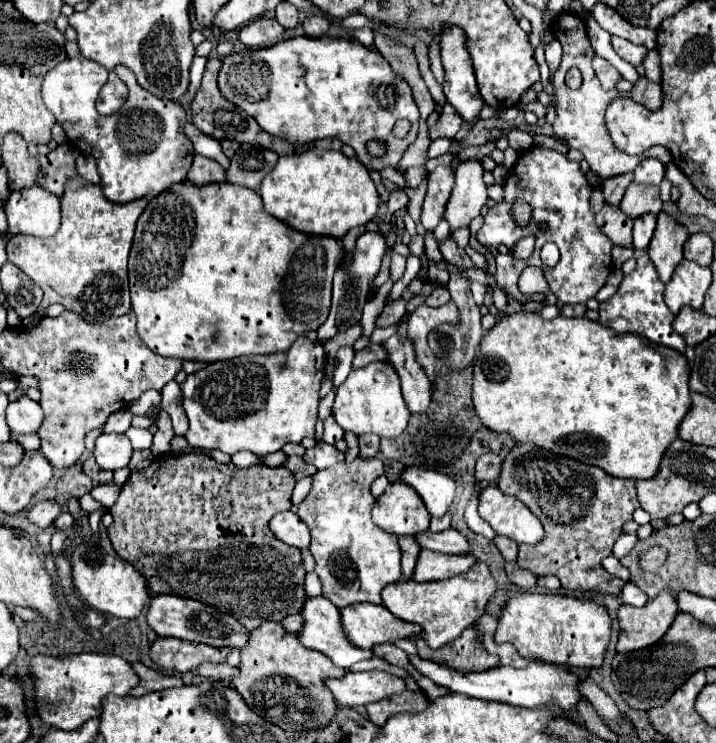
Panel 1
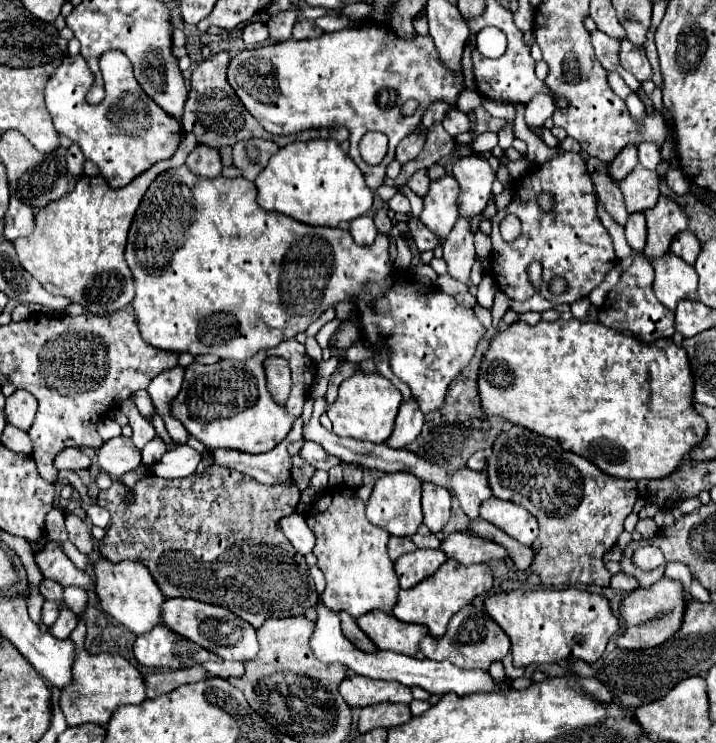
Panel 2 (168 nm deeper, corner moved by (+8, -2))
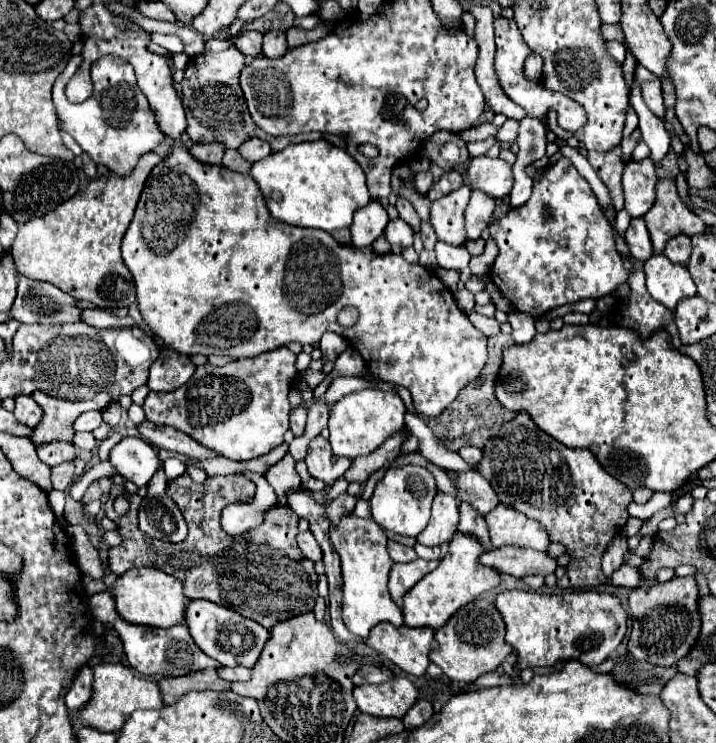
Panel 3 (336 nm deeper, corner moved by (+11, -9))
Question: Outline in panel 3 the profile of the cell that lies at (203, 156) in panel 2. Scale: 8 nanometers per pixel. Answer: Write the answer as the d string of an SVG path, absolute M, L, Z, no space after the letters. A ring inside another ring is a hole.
M194 144L190 148L190 154L200 162L200 164L208 164L208 166L220 166L222 164L222 156L224 156L224 148L216 146L216 144Z

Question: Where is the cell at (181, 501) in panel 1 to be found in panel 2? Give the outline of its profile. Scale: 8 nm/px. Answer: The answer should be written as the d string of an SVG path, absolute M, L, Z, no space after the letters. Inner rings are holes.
M211 465L205 475L193 473L183 479L163 479L149 473L137 481L133 505L123 501L125 493L127 487L119 481L99 493L97 505L111 513L107 533L99 541L99 551L113 563L131 559L149 567L167 597L189 597L227 607L241 619L249 621L255 629L259 629L269 617L303 615L309 607L319 603L305 557L299 555L283 531L279 531L279 519L295 513L301 497L297 487L267 487L235 469Z

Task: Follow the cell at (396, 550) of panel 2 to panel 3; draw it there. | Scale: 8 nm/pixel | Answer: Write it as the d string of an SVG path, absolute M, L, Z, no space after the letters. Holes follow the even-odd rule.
M388 542L388 554L394 562L412 562L416 558L414 548L398 544L398 542Z

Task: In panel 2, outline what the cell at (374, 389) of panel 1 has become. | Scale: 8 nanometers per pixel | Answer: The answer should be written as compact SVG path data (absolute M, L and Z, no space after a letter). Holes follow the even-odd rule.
M357 371L349 379L345 379L345 383L339 387L339 397L327 409L327 415L333 423L333 433L339 437L385 443L393 431L401 401L403 401L401 393L395 389L395 385L389 379L375 373Z

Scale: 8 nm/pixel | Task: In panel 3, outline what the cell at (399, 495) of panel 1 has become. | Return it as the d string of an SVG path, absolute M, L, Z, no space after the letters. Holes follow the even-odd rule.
M422 466L390 468L386 470L384 478L376 484L374 494L370 498L372 520L384 530L402 536L418 536L424 530L424 524L428 524L430 504L434 496L436 496L436 480L426 468Z

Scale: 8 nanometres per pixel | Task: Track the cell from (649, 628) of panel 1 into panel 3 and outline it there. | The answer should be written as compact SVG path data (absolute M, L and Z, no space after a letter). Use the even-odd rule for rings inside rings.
M692 576L672 578L670 582L658 586L638 586L630 592L630 616L632 632L628 640L628 652L638 660L648 660L652 664L670 666L688 654L696 634L700 632L700 614L696 614L698 588Z

